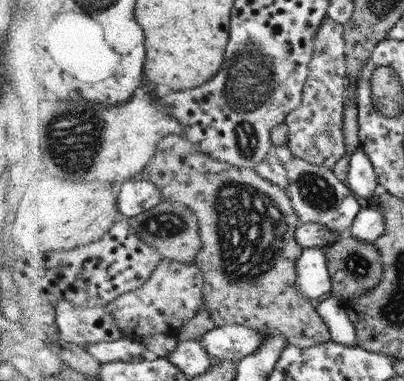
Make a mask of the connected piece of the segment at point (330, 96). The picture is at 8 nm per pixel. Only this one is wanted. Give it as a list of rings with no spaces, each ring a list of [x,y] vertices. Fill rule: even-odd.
[[[325,18],[314,35],[314,53],[308,63],[308,77],[303,87],[303,101],[284,119],[288,126],[286,148],[292,155],[317,166],[333,168],[346,154],[344,109],[346,99],[346,65],[342,25]]]

